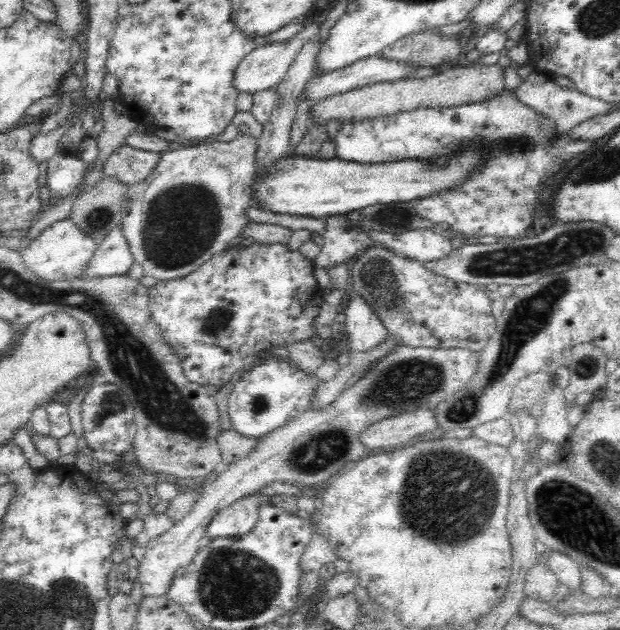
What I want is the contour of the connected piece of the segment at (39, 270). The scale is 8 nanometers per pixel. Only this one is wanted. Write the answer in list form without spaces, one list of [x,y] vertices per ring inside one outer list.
[[[65,218],[59,222],[53,222],[39,236],[30,241],[27,248],[19,249],[18,252],[21,254],[25,268],[35,276],[47,281],[71,281],[80,278],[86,262],[89,262],[95,254],[99,242],[97,238],[85,236],[83,231],[71,222],[71,219]]]

